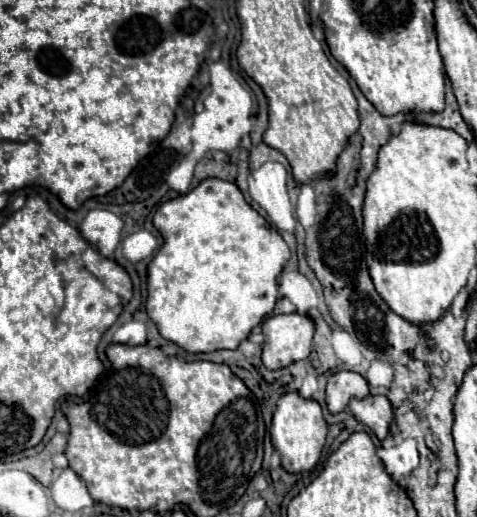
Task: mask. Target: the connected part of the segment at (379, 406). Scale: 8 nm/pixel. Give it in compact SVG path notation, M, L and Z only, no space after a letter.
M366 396L366 398L354 398L350 400L350 412L356 420L372 428L378 436L378 440L384 440L392 422L392 404L386 396Z

